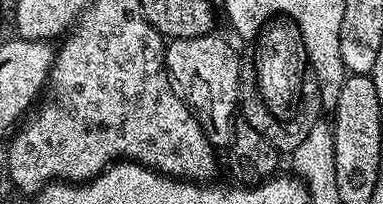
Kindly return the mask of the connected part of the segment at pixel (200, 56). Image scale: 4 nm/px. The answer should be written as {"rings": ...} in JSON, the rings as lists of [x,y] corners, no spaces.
{"rings":[[[219,34],[200,38],[180,38],[166,44],[166,70],[190,111],[200,122],[208,142],[218,150],[233,145],[238,106],[240,55]]]}

